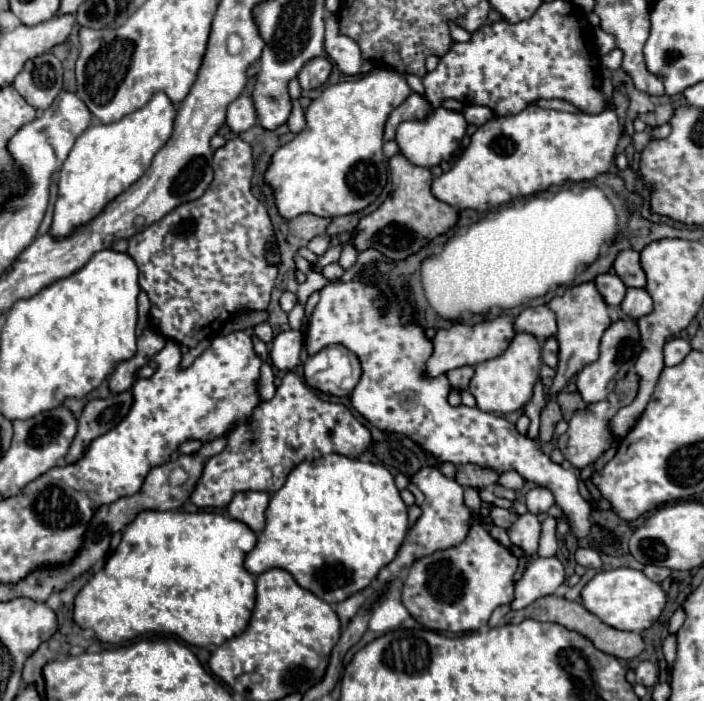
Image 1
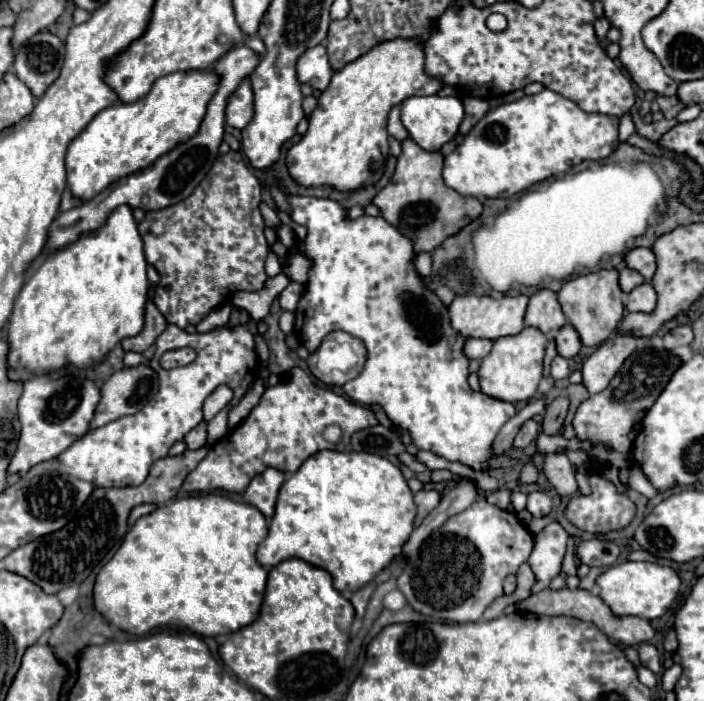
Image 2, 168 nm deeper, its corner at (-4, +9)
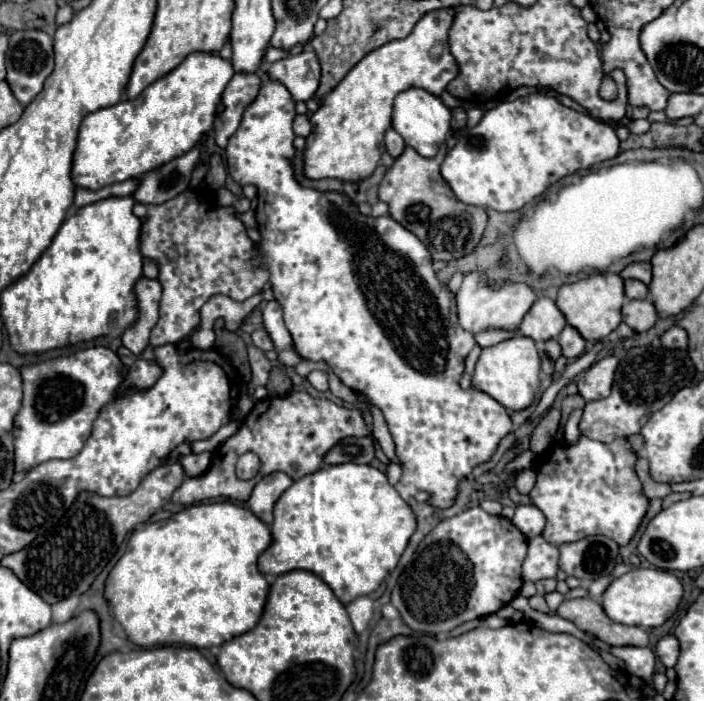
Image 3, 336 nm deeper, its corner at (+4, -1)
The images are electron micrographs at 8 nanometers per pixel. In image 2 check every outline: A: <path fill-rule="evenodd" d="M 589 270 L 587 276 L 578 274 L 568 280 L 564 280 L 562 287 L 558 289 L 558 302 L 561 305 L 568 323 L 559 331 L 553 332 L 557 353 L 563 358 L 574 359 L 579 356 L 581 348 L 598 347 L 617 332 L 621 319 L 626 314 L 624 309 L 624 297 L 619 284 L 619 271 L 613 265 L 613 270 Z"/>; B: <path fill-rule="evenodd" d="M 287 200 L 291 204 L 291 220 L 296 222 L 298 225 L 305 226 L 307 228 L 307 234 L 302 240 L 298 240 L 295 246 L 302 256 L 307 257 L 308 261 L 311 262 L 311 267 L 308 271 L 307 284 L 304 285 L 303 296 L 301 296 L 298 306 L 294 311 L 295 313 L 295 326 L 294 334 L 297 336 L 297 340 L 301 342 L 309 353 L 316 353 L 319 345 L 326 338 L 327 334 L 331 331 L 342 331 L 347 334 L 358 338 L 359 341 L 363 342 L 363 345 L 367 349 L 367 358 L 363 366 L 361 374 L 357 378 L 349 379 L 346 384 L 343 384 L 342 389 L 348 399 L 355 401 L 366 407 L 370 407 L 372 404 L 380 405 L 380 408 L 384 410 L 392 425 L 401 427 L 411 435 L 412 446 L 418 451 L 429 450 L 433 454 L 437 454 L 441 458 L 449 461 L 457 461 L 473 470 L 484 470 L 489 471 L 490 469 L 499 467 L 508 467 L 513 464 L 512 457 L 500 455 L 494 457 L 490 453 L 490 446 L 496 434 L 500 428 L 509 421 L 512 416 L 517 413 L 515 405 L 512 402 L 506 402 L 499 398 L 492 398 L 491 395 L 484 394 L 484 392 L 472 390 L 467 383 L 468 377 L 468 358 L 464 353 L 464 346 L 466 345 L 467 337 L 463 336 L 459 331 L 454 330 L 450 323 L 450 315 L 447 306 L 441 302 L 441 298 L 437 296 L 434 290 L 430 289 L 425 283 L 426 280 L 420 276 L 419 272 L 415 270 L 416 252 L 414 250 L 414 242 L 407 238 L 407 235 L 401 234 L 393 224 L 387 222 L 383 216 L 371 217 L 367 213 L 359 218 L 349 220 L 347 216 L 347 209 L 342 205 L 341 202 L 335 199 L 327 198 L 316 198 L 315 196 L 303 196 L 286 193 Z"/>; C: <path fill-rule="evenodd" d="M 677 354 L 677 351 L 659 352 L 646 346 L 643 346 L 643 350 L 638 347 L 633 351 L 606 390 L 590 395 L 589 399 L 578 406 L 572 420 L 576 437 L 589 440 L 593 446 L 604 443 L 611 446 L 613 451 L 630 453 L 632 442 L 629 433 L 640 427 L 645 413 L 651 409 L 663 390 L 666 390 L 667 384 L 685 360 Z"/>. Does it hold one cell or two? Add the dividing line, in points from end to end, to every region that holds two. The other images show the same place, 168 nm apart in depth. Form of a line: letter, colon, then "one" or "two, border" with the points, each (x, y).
A: two, border (568, 323), (574, 327), (580, 341), (584, 345)
B: one
C: one

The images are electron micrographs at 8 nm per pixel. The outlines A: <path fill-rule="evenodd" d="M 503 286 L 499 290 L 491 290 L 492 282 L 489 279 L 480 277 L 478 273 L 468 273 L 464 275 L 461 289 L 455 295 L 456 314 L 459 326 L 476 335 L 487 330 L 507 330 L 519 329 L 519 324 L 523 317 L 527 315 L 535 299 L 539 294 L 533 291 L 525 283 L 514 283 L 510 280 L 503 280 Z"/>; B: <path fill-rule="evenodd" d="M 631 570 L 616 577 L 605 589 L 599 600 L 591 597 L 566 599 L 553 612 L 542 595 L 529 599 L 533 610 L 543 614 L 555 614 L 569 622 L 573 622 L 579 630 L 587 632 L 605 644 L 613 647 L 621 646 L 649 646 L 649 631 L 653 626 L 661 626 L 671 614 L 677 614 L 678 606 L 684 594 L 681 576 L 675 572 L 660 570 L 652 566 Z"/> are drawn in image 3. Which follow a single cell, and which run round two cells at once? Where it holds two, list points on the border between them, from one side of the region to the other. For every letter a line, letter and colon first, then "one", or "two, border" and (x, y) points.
A: one
B: two, border (599, 600), (603, 611), (611, 619), (625, 624), (642, 626), (649, 630)

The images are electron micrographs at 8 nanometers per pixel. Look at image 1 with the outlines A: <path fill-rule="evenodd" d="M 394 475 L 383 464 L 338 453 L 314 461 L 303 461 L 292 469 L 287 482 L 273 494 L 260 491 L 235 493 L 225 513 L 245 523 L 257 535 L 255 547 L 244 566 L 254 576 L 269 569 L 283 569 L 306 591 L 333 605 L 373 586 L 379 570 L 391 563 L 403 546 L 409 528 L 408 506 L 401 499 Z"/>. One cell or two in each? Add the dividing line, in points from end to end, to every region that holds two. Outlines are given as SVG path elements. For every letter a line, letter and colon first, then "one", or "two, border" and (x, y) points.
A: two, border (270, 494), (268, 505), (264, 511), (265, 520), (263, 528), (258, 536)

